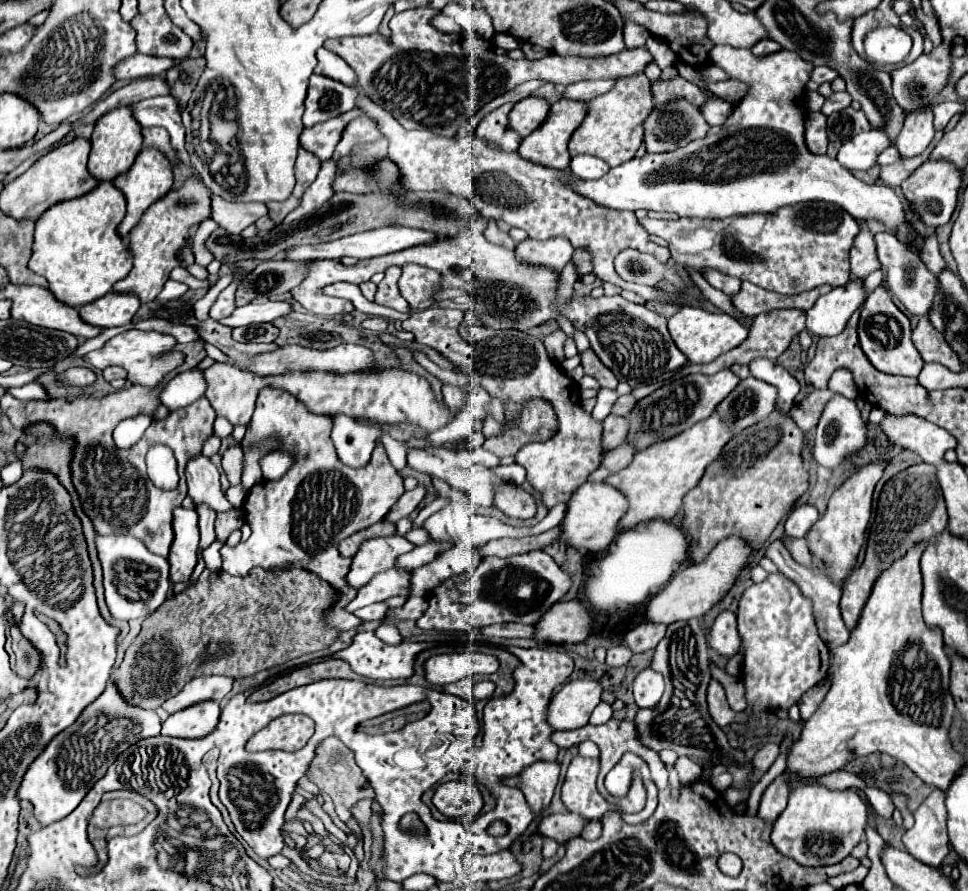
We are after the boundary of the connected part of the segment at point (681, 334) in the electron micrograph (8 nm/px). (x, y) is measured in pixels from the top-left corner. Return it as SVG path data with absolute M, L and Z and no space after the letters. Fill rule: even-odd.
M681 307L667 321L667 327L669 327L669 333L671 333L677 349L681 349L691 363L711 363L719 355L735 349L749 335L749 329L743 327L731 315L725 315L725 313L709 313L709 311L701 309L701 307Z

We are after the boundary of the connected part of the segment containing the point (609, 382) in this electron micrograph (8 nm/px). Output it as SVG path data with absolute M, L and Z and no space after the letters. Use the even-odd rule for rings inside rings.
M587 349L585 353L581 353L581 365L583 365L583 369L585 369L587 375L591 375L591 377L595 377L595 379L599 381L601 387L605 387L605 389L615 389L615 387L617 387L619 381L617 381L617 379L613 377L613 373L597 359L597 355L593 355L591 349Z

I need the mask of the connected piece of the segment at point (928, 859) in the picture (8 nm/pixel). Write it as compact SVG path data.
M935 789L913 813L915 825L903 835L907 851L931 867L941 867L949 853L949 839L945 829L945 793Z

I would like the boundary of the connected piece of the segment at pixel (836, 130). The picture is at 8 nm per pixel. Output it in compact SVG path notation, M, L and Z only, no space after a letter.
M847 107L839 113L833 113L827 117L827 135L829 141L849 141L853 135L861 131L869 131L871 125L867 123L867 117L863 111L855 111L853 107Z

